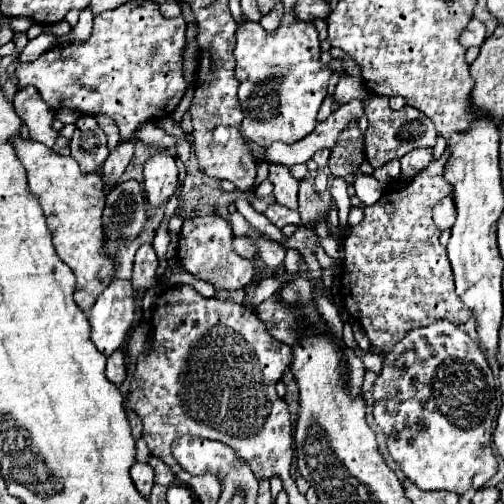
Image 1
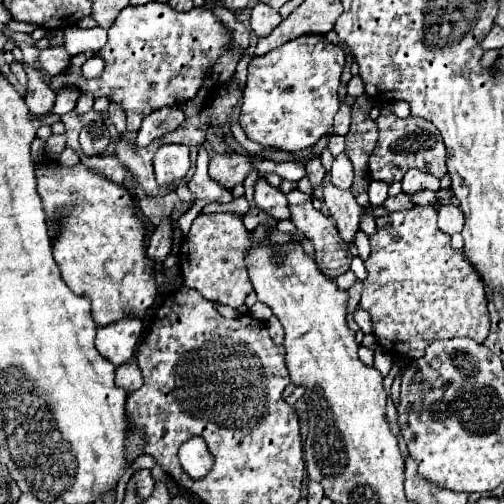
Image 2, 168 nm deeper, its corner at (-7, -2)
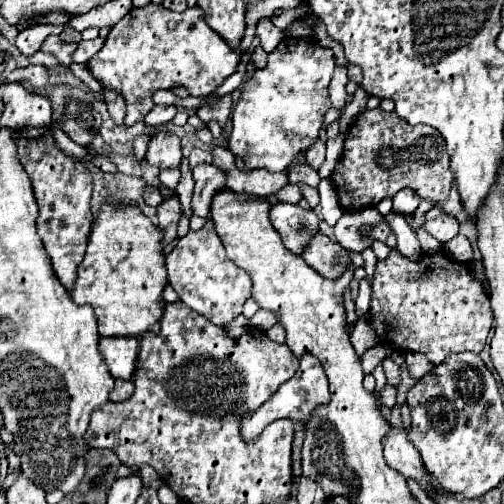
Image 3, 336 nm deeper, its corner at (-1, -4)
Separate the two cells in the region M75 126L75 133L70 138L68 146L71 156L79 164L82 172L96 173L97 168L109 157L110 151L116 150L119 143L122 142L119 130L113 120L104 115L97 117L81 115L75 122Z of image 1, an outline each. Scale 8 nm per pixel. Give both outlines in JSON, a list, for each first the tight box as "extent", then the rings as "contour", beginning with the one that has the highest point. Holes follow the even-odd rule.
[{"extent":[68,115,110,173],"contour":[[[81,115],[75,126],[75,133],[68,146],[71,156],[79,164],[82,172],[96,173],[97,168],[105,163],[110,154],[106,134],[93,116]]]},{"extent":[96,115,122,151],"contour":[[[100,115],[96,117],[96,122],[106,134],[108,149],[110,151],[116,150],[119,143],[122,142],[122,138],[113,120],[108,118],[108,116]]]}]

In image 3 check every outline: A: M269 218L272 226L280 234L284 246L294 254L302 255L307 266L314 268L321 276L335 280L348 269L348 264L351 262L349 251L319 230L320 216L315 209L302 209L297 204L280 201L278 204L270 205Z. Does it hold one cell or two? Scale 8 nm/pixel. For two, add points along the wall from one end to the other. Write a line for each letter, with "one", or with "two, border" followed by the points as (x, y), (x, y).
A: two, border (318, 229), (302, 247), (302, 254)

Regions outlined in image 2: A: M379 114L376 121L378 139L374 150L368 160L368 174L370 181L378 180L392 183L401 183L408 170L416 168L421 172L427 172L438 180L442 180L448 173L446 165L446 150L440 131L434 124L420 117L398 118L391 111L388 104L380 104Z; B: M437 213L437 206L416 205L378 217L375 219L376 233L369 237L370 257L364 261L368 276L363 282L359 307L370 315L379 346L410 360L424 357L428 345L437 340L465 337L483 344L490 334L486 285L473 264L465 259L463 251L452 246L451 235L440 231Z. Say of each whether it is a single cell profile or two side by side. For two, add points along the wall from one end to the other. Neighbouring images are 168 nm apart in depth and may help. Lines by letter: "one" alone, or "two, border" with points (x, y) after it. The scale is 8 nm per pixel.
A: one
B: one

